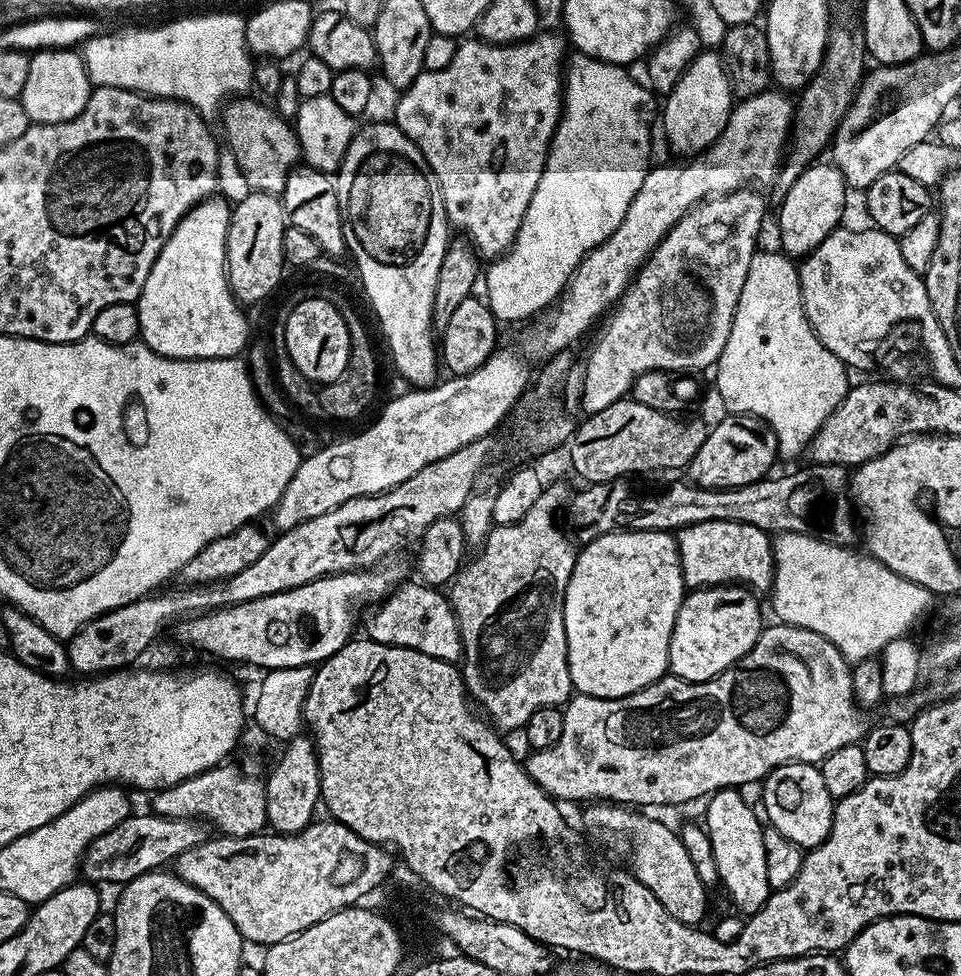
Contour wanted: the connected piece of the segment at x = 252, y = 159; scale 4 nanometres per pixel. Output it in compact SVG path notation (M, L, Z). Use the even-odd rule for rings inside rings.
M236 98L227 105L228 121L224 124L228 144L236 155L236 164L240 167L245 182L249 184L249 189L273 194L283 193L286 178L302 160L296 129L279 116L275 107L268 105L267 108L256 100L244 99L248 98Z

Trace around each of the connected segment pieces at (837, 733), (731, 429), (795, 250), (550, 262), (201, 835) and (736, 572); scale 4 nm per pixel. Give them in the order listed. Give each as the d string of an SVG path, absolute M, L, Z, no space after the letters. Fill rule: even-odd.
M772 622L772 625L761 631L754 646L732 667L719 676L691 684L671 674L665 674L650 686L638 690L629 696L619 696L613 700L600 700L596 696L583 694L573 695L563 709L562 738L541 752L532 752L526 760L529 778L539 788L543 788L549 796L557 801L584 800L583 802L615 802L621 806L644 806L640 804L688 804L691 800L707 798L721 788L739 789L740 784L752 784L763 781L769 772L773 772L783 764L819 765L830 754L845 748L847 744L863 741L866 735L866 723L860 717L862 711L852 682L853 665L836 649L834 642L822 638L822 634L814 634L814 630L799 628L793 624Z
M728 414L725 417L725 420L709 427L706 442L698 446L698 454L694 454L688 463L687 479L700 488L750 486L750 482L765 479L773 471L772 463L778 460L776 435L765 420L743 414Z
M831 162L809 164L808 169L796 179L794 186L790 186L784 201L778 205L781 244L779 247L792 258L809 256L835 228L841 227L843 220L840 219L844 216L844 203L847 202L848 195L850 195L850 189L844 182L844 175L839 172L835 164Z
M579 54L573 55L573 57L573 60L571 57L566 64L566 79L562 84L560 125L556 127L556 132L552 135L552 146L548 149L548 161L542 170L542 178L538 178L538 190L534 190L534 198L530 198L530 206L526 206L526 218L522 218L522 226L518 226L518 234L514 238L512 247L503 256L491 261L482 276L482 288L484 286L485 292L483 295L486 297L486 303L489 310L495 314L497 321L500 322L504 322L504 320L531 321L537 314L543 313L545 309L559 301L562 289L576 273L576 267L586 258L586 254L597 248L602 242L606 242L606 238L610 238L610 234L614 234L614 230L618 230L618 226L622 226L622 218L626 218L626 210L630 210L630 202L634 202L634 194L638 194L650 167L648 155L652 152L652 132L648 129L648 119L652 116L653 93L643 83L640 85L628 73L631 71L627 67L619 64L607 64Z
M129 814L114 830L106 830L84 851L82 876L97 886L117 884L123 886L147 872L154 872L171 865L186 850L198 846L206 839L205 825L194 820L175 820L165 816Z
M694 522L694 526L686 526L675 533L682 578L685 589L713 588L715 584L743 584L757 594L767 593L772 587L774 578L774 562L772 561L773 537L769 533L758 530L758 526L750 526L746 522Z

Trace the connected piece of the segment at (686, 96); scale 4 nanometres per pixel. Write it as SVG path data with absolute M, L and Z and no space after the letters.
M704 50L682 74L678 86L667 93L664 104L664 136L676 152L699 154L722 134L734 107L732 84L716 50Z

